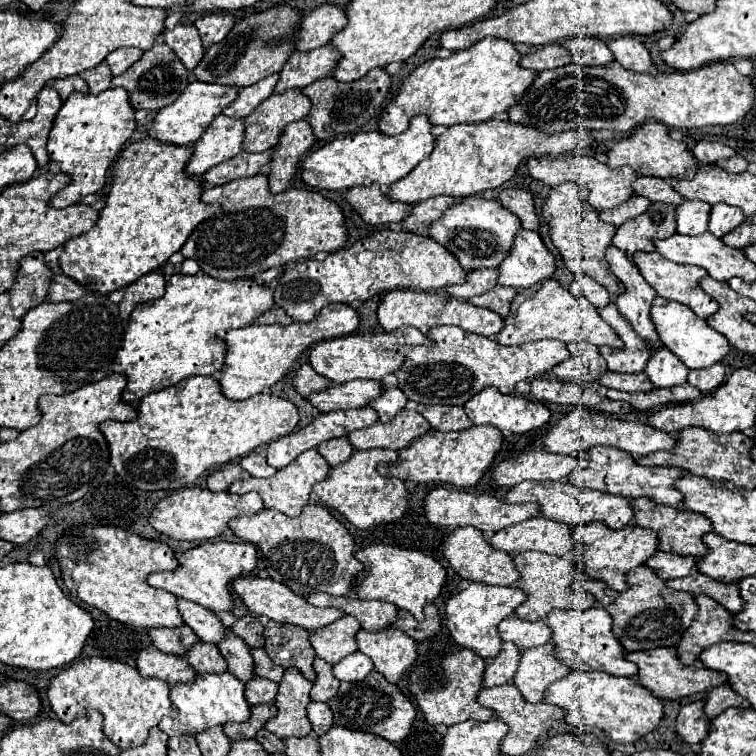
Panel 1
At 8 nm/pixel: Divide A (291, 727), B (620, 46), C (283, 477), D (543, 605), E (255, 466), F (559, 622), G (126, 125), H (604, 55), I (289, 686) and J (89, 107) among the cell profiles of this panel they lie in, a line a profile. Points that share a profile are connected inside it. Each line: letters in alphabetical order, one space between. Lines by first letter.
A I
B
C
D
E
F
G J
H

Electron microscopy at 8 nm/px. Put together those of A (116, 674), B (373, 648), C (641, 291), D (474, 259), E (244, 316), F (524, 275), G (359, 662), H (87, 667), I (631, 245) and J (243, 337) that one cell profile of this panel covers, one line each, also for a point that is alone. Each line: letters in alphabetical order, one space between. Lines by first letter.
A H
B
C
D
E
F
G
I
J

